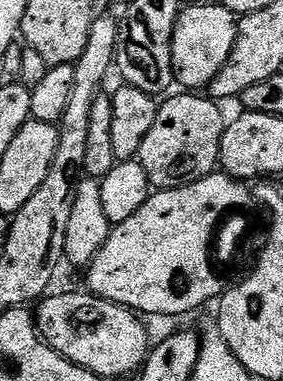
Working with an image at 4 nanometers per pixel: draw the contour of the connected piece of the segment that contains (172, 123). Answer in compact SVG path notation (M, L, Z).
M180 92L177 98L159 103L154 128L142 140L138 160L156 190L173 190L210 176L220 165L220 141L226 117L211 97L196 92Z

